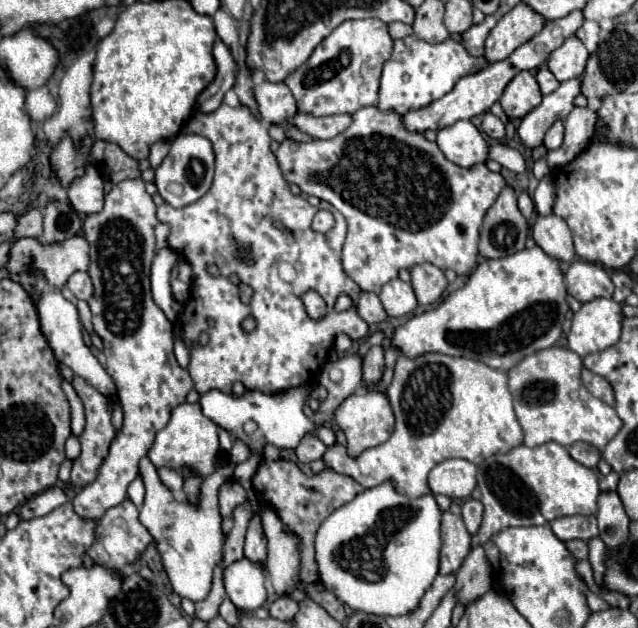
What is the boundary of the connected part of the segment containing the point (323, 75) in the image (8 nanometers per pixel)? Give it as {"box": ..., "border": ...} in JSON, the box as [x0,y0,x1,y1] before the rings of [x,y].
{"box":[284,19,392,115],"border":[[[380,19],[344,21],[338,25],[284,83],[296,97],[298,111],[312,115],[342,115],[378,103],[378,83],[384,63],[392,55],[392,37]]]}

